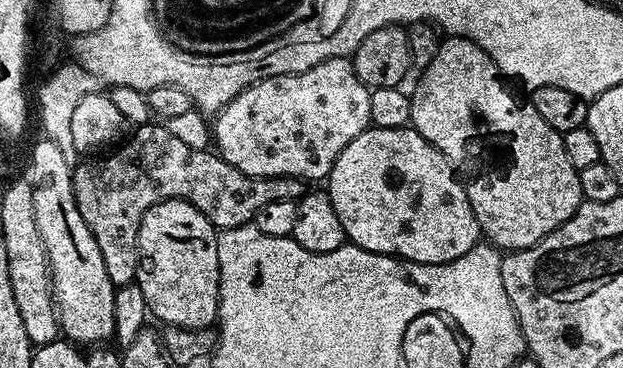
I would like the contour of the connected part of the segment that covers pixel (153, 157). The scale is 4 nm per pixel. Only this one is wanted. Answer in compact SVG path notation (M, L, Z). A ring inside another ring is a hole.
M139 125L134 130L135 134L130 139L127 137L113 152L93 160L79 161L72 170L76 208L80 208L84 224L88 224L92 236L96 236L96 244L100 244L100 256L104 256L104 269L108 271L108 280L112 280L116 288L129 286L137 279L140 220L144 220L144 212L148 212L148 208L164 200L183 198L185 202L190 202L197 210L204 212L204 216L208 216L215 228L223 231L251 225L256 212L260 212L264 204L275 200L297 200L308 193L307 183L301 178L253 178L240 172L240 168L232 168L232 164L228 164L213 149L193 150L186 138L172 136L166 125L152 125Z

